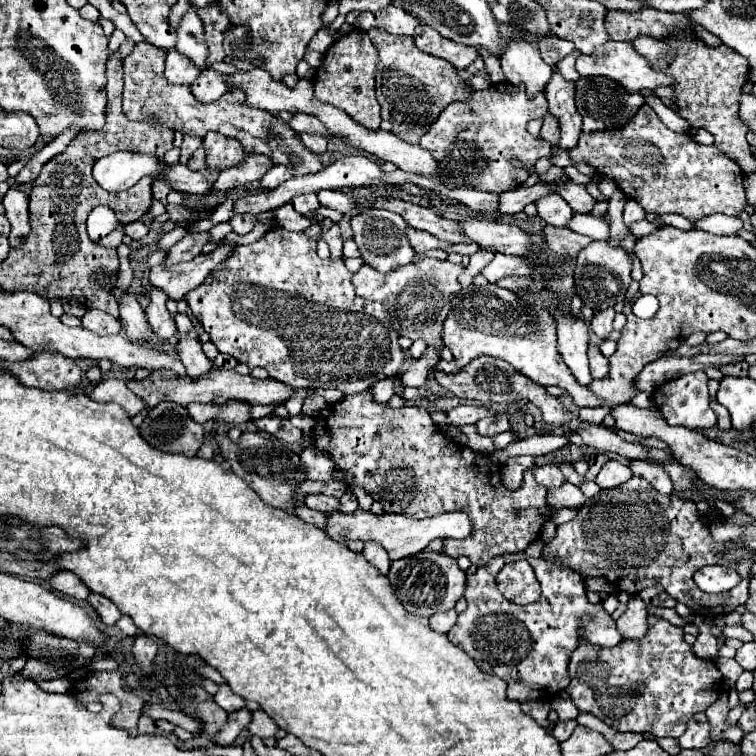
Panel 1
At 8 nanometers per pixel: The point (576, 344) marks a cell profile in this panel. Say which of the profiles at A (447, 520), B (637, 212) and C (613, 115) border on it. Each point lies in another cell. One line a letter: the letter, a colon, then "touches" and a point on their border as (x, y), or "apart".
A: apart
B: apart
C: apart

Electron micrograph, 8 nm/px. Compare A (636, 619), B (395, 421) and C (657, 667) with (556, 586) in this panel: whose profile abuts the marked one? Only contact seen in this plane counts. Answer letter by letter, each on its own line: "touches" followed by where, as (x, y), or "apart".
A: touches (618, 630)
B: touches (501, 555)
C: touches (591, 644)

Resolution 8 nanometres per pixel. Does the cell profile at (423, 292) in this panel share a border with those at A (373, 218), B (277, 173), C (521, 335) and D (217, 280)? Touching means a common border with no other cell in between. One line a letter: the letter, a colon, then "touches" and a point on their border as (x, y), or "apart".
A: touches (389, 271)
B: apart
C: touches (446, 318)
D: touches (375, 300)

